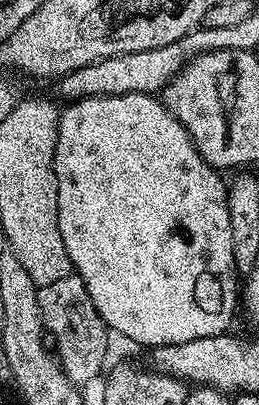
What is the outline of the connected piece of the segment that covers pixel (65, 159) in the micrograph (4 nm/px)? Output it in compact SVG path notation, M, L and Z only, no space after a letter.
M130 93L129 95L113 95L112 97L82 97L80 101L72 101L64 108L59 115L59 130L57 131L57 151L55 152L55 174L57 175L57 215L59 216L59 226L61 227L61 239L65 239L65 251L69 251L71 268L85 283L89 291L89 299L93 299L93 307L101 315L101 319L112 334L120 333L123 337L128 337L131 341L136 341L139 345L154 347L156 345L176 345L177 343L189 343L189 339L205 339L209 335L226 333L232 327L231 320L237 317L237 302L241 297L241 281L237 276L235 260L233 259L233 227L229 227L229 207L227 206L228 182L222 181L220 170L214 169L197 151L189 131L177 120L174 115L167 110L158 96L149 93Z

